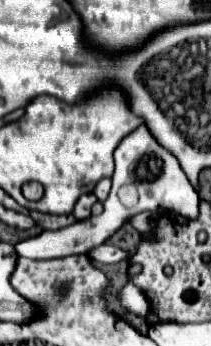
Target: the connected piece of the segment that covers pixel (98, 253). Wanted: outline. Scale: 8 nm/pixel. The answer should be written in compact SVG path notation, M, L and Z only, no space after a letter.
M107 242L97 246L97 248L93 248L87 256L91 260L95 260L95 262L101 262L101 264L115 264L119 260L127 260L129 258L122 249Z

